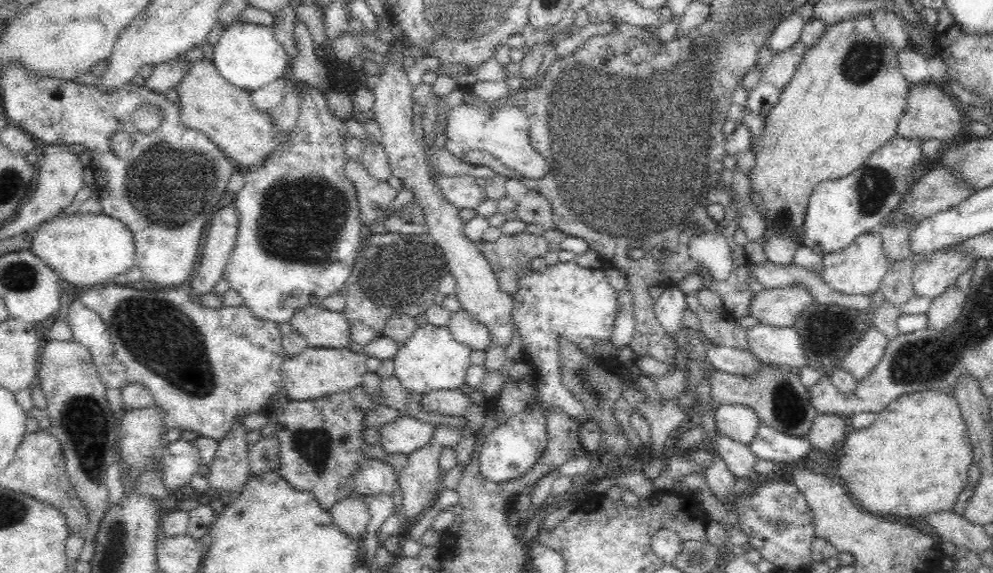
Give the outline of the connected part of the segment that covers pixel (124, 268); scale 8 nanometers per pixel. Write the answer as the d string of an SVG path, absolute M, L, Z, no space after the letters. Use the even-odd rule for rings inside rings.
M104 214L63 215L43 224L30 237L33 255L52 270L60 282L76 290L105 287L135 266L132 231L123 222Z

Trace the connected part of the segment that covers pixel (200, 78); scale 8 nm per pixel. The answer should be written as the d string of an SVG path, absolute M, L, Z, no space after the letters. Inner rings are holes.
M210 59L192 63L182 80L176 84L179 118L185 128L203 133L229 159L245 170L264 160L272 150L284 145L287 136L277 134L271 116L252 107L249 91L228 82Z

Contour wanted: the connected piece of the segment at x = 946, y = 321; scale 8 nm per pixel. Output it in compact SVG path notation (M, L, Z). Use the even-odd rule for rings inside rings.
M955 284L946 288L944 292L935 298L926 312L927 328L932 330L944 330L946 326L956 322L958 314L967 300L966 291Z

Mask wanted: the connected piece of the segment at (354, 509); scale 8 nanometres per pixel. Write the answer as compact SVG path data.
M346 498L346 500L336 504L336 508L330 515L334 526L343 534L352 538L358 547L364 544L366 527L369 524L368 502L370 502L370 499L361 502L356 498Z

